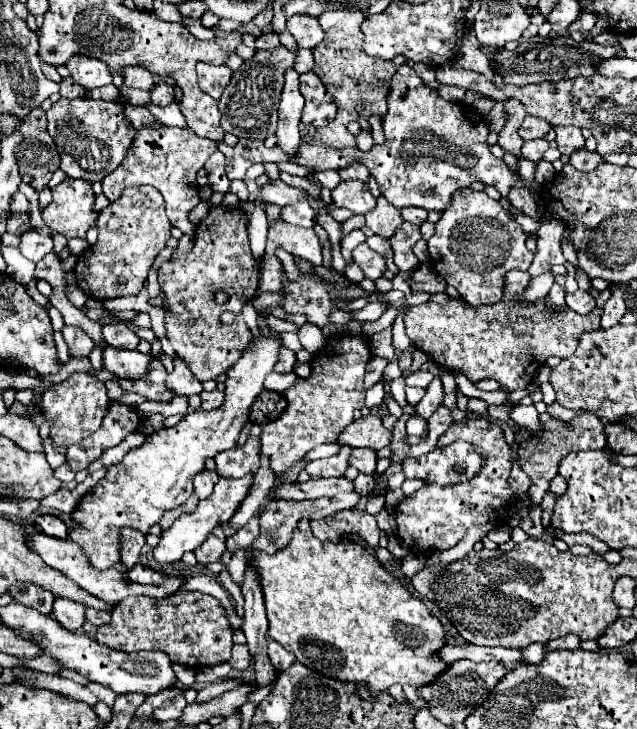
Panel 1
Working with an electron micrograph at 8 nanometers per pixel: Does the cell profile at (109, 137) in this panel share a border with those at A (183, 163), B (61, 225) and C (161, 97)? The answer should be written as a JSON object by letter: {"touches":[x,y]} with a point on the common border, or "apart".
{"A":{"touches":[123,158]},"B":{"touches":[80,179]},"C":"apart"}

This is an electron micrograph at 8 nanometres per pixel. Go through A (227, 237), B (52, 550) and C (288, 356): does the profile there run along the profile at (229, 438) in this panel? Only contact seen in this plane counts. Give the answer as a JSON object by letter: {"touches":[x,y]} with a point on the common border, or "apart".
{"A":{"touches":[239,358]},"B":{"touches":[87,556]},"C":{"touches":[277,358]}}

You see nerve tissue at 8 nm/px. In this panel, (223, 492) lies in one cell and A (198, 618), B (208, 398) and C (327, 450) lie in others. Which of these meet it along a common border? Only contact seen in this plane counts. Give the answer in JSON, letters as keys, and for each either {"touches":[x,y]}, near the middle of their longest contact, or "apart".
{"A":"apart","B":"apart","C":"apart"}

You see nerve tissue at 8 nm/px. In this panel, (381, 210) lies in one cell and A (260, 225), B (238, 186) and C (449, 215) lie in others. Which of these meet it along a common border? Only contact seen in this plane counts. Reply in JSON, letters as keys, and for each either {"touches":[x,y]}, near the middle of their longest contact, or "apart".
{"A":"apart","B":"apart","C":"apart"}

